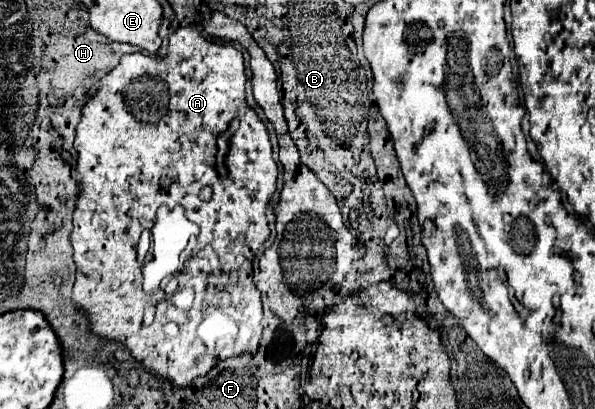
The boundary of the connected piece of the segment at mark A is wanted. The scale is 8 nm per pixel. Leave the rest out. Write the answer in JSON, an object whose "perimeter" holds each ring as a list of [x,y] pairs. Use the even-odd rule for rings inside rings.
{"perimeter":[[[193,24],[181,26],[169,34],[165,56],[143,56],[137,52],[125,54],[121,62],[101,78],[101,88],[85,102],[77,124],[75,170],[79,178],[79,192],[75,198],[71,232],[77,278],[71,300],[85,312],[89,330],[95,332],[95,336],[123,344],[145,372],[169,380],[173,388],[187,388],[195,378],[205,376],[221,360],[255,354],[261,342],[263,308],[260,292],[253,284],[253,258],[271,236],[267,212],[269,200],[277,190],[277,164],[271,154],[265,124],[245,102],[245,80],[243,54],[235,46],[209,42],[195,30]],[[135,112],[141,112],[143,120],[139,120]],[[233,118],[241,121],[229,142],[229,152],[225,156],[227,176],[223,178],[217,174],[217,136],[227,130]],[[163,178],[165,190],[159,186]],[[205,186],[213,190],[213,196],[207,202],[199,198],[199,192]],[[161,204],[167,204],[169,208],[175,204],[183,206],[187,218],[201,228],[199,240],[193,241],[191,247],[187,245],[180,256],[182,264],[190,257],[200,257],[195,258],[197,266],[189,268],[189,278],[180,278],[181,275],[177,274],[176,291],[193,289],[195,300],[189,316],[175,306],[159,304],[161,308],[157,310],[155,322],[145,326],[143,312],[147,294],[141,288],[141,268],[135,254],[141,232],[145,228],[153,228],[155,214]]]}

